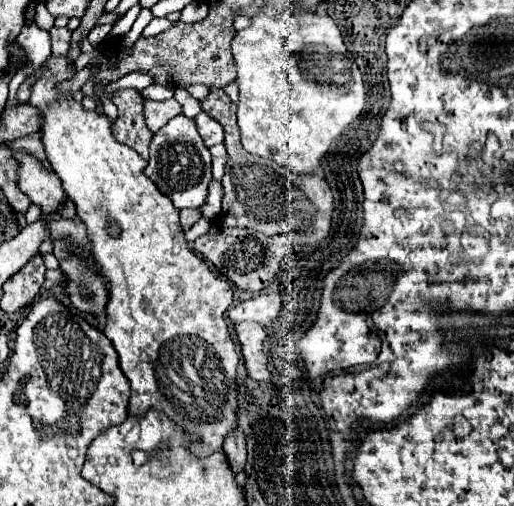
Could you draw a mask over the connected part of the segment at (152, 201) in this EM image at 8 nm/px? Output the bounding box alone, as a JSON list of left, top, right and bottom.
[29,57,239,459]

